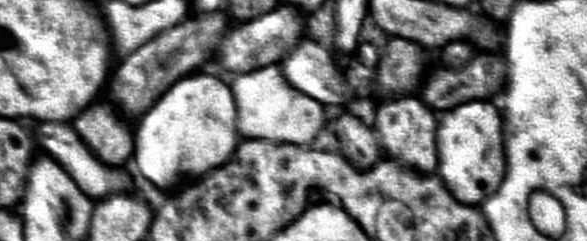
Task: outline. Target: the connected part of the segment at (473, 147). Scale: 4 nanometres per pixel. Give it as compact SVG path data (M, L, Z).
M477 101L467 106L455 105L441 119L438 132L440 177L467 204L482 204L493 198L508 173L508 146L504 134L502 138L503 115L499 111L498 115L489 101Z

